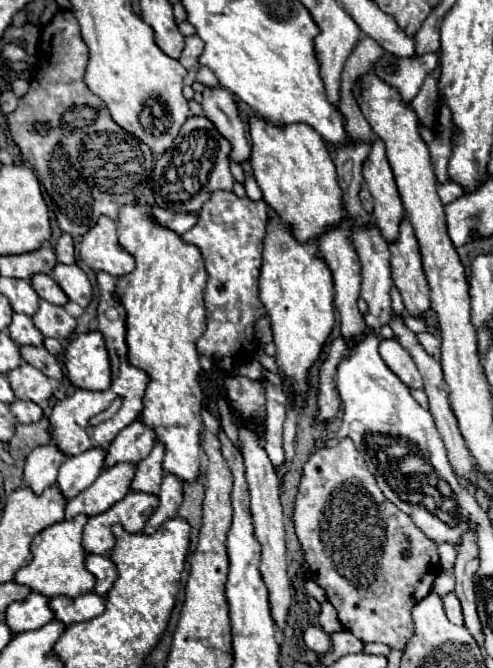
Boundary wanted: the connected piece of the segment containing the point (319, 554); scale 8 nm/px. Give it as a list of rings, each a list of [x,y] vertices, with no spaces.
[[[342,438],[332,448],[320,448],[304,464],[294,506],[294,526],[310,566],[310,578],[328,592],[328,600],[338,610],[344,628],[364,642],[384,642],[396,650],[404,650],[408,638],[414,634],[412,608],[430,594],[432,582],[440,572],[438,548],[408,518],[408,514],[384,498],[364,462],[364,456],[356,450],[350,438]]]

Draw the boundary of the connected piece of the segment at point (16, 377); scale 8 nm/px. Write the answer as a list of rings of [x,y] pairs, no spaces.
[[[26,362],[18,366],[16,370],[8,372],[8,380],[18,400],[30,400],[30,402],[40,404],[52,398],[50,378]]]

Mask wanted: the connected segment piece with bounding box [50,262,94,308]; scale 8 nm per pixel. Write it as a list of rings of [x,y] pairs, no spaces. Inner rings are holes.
[[[56,264],[54,272],[50,274],[58,286],[66,292],[66,296],[80,304],[82,308],[86,308],[90,302],[92,302],[92,296],[94,296],[94,290],[92,290],[92,284],[88,280],[88,276],[76,266],[76,264]]]

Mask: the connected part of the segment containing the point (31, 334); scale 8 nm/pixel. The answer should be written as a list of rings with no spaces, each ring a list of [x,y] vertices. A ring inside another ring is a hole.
[[[14,314],[8,332],[12,340],[20,346],[44,346],[44,336],[34,326],[32,318],[26,314]]]

